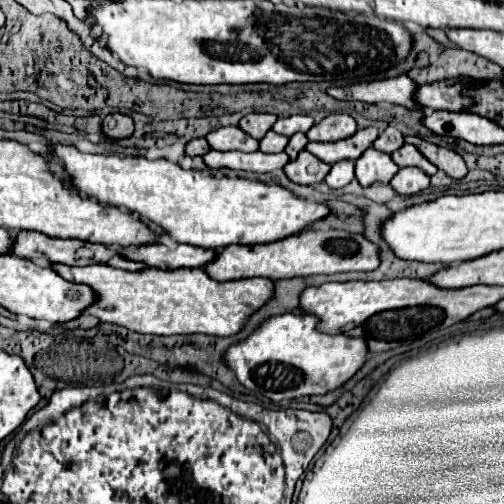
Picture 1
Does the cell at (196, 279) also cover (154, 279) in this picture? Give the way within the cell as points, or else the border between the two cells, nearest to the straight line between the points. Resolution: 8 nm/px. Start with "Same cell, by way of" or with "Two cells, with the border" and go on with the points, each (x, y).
Same cell, by way of (166, 277)

